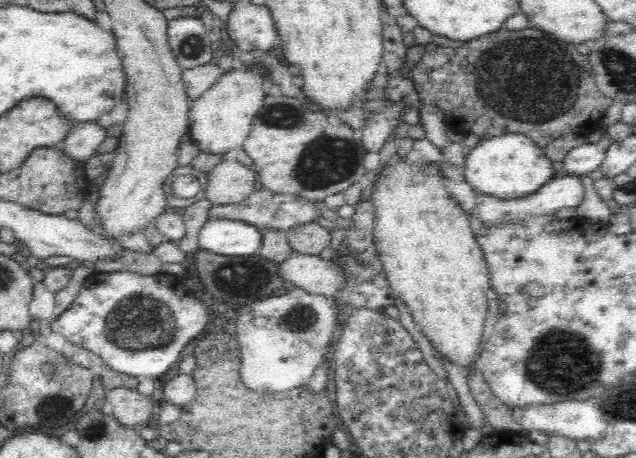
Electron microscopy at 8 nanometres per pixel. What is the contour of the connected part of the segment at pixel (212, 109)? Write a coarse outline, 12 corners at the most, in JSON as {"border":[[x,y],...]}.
{"border":[[262,60],[221,72],[191,104],[202,151],[241,146],[270,92]]}

